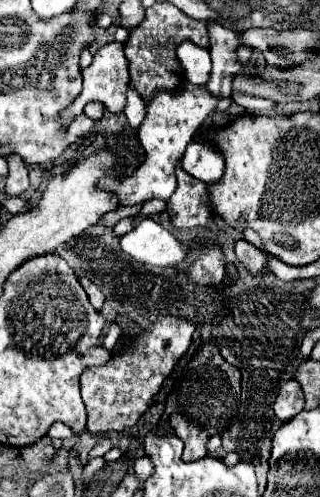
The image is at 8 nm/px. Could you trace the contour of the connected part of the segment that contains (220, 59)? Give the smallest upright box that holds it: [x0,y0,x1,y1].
[207,22,241,98]

